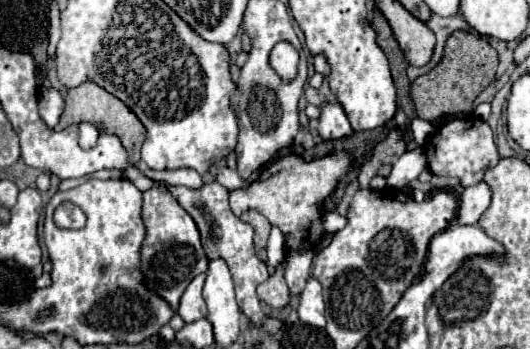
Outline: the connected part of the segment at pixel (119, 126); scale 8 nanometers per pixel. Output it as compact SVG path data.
M87 81L75 89L69 89L67 99L65 99L65 111L55 129L61 131L61 129L67 129L69 125L77 125L81 121L93 123L93 125L101 127L101 131L117 135L129 155L129 161L133 165L139 161L139 151L145 141L145 127L141 125L141 121L137 121L137 115L123 101L117 101L117 97L113 97L111 93L105 93L105 89L101 89L99 85L93 85L93 81Z

